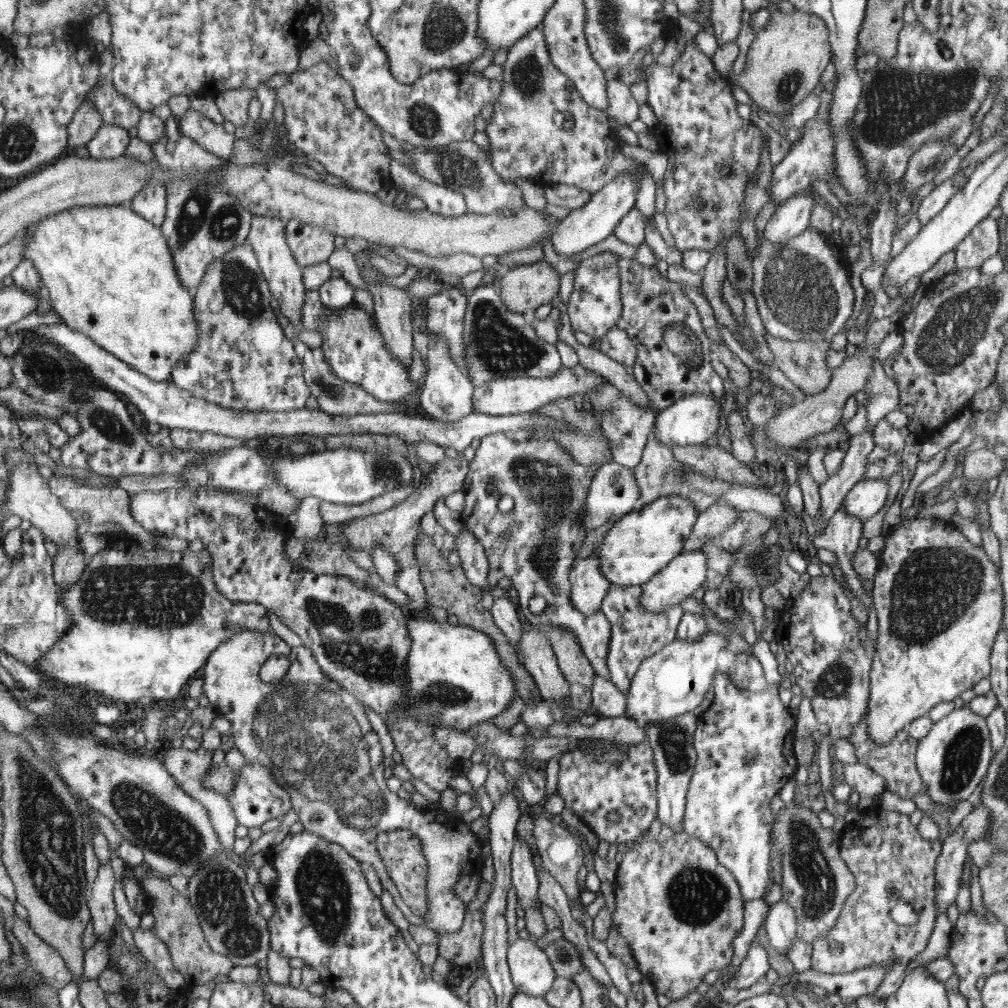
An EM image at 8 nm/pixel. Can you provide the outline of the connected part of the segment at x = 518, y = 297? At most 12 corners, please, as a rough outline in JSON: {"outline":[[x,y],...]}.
{"outline":[[543,259],[502,272],[510,310],[530,315],[558,296]]}

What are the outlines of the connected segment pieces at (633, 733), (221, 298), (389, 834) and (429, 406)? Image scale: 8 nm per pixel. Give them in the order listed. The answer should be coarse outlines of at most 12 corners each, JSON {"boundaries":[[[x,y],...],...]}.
{"boundaries":[[[626,715],[594,725],[548,726],[548,737],[646,742],[642,726]],[[247,238],[194,291],[170,374],[234,412],[311,395]],[[410,829],[378,834],[378,855],[415,916],[429,912],[428,861]],[[446,336],[428,342],[420,406],[432,419],[473,411],[474,386]]]}

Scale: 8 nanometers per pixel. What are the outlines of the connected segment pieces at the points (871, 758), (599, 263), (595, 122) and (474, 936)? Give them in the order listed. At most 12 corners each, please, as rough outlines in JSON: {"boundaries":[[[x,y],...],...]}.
{"boundaries":[[[864,719],[849,740],[857,762],[906,799],[928,792],[915,762],[919,741],[906,729],[886,746]],[[613,252],[582,260],[568,300],[573,332],[622,324]],[[541,25],[508,50],[485,133],[504,179],[592,194],[606,112],[552,64]],[[483,908],[458,933],[437,933],[439,955],[453,966],[479,964]]]}

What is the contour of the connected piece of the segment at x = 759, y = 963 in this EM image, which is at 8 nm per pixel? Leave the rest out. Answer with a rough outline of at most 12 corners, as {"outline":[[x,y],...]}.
{"outline":[[751,943],[735,974],[736,990],[770,972],[766,950]]}

